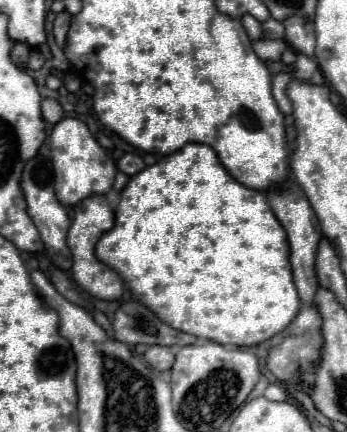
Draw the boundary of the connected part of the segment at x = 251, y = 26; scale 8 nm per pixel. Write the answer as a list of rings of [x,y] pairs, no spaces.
[[[243,17],[243,19],[241,19],[241,23],[243,23],[243,27],[245,27],[247,35],[249,35],[253,41],[261,39],[261,23],[259,23],[259,21],[255,21],[253,17]]]

